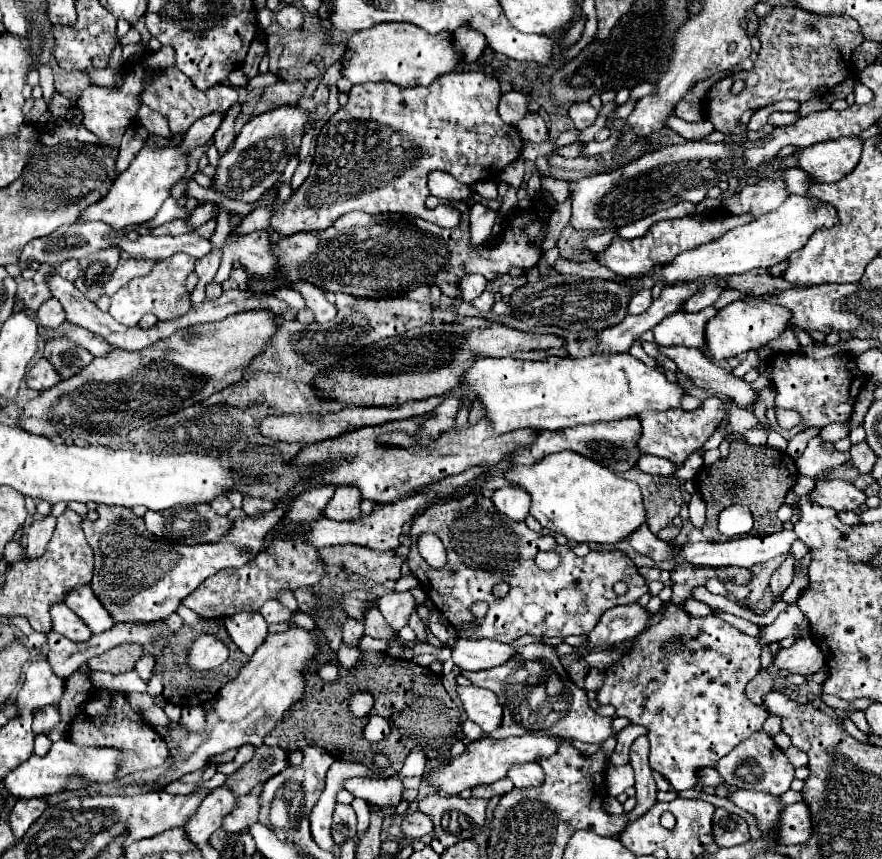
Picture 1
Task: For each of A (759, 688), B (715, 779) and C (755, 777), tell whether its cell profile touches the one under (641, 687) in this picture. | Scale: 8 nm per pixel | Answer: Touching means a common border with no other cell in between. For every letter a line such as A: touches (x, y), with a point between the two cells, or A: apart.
A: touches (747, 696)
B: touches (702, 768)
C: touches (737, 745)

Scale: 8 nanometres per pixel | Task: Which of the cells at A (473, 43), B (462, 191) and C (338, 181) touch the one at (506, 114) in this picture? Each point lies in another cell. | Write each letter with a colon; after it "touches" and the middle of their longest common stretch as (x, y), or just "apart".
A: apart
B: apart
C: touches (500, 115)

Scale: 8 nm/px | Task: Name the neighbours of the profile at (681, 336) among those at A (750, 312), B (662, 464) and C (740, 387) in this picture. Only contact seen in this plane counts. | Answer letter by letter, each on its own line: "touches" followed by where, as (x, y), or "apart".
A: touches (705, 329)
B: apart
C: touches (682, 346)

